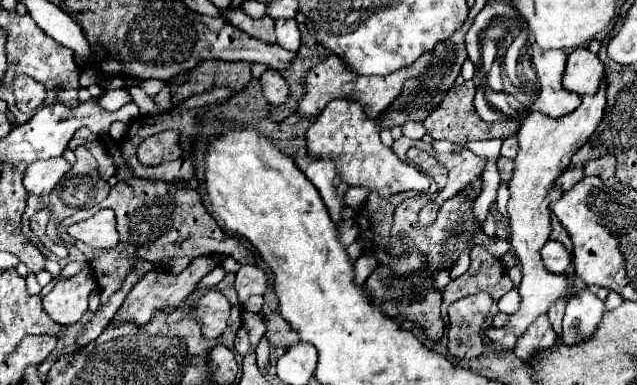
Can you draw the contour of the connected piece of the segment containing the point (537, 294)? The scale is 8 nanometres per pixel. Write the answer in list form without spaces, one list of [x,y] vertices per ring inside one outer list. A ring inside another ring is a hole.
[[[605,84],[599,88],[595,96],[583,96],[583,102],[577,110],[573,110],[567,116],[561,116],[557,120],[545,116],[545,114],[531,114],[521,122],[521,130],[517,134],[519,140],[519,152],[515,156],[515,168],[513,176],[509,180],[509,192],[511,198],[507,202],[507,214],[511,218],[511,246],[515,250],[515,256],[521,262],[523,268],[523,280],[519,284],[519,296],[521,306],[515,314],[509,316],[505,326],[501,328],[487,328],[485,336],[495,348],[501,350],[513,350],[513,344],[517,342],[517,336],[521,336],[527,326],[541,314],[549,310],[551,304],[555,304],[563,294],[571,298],[577,288],[567,286],[567,276],[549,274],[541,262],[539,250],[547,242],[547,236],[551,234],[551,210],[549,206],[561,198],[561,190],[555,188],[555,180],[567,170],[571,156],[589,140],[589,136],[597,130],[603,118],[605,110]]]

